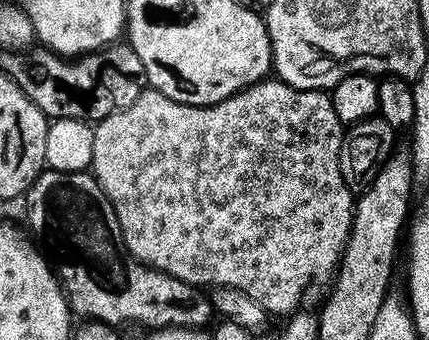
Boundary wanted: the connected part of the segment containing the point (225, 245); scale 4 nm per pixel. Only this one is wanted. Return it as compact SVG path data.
M264 80L255 82L251 86L246 86L245 89L239 90L233 96L221 100L216 106L190 106L189 104L181 104L177 100L169 100L169 96L165 96L156 90L145 88L141 92L141 96L137 96L137 100L133 100L133 104L129 104L129 108L114 110L113 113L105 116L100 122L94 123L93 129L95 132L93 136L93 156L91 157L89 170L90 173L94 174L95 179L99 181L99 186L105 192L107 199L113 204L113 212L121 224L123 242L127 246L127 250L137 261L144 262L144 264L151 266L154 270L162 270L163 273L173 276L177 280L188 282L190 286L198 286L200 288L232 286L233 288L237 288L241 292L253 296L253 300L257 300L257 304L261 304L268 315L271 316L275 316L275 314L283 314L282 316L294 314L296 310L304 305L303 297L306 296L307 289L314 282L324 282L324 284L327 284L334 279L339 259L343 249L347 247L347 241L351 235L356 195L345 184L345 176L341 176L341 140L343 139L345 124L339 119L337 112L333 112L330 93L322 90L298 90L278 80Z

